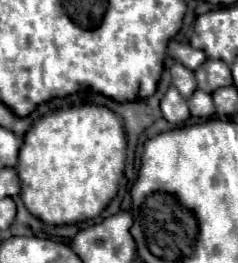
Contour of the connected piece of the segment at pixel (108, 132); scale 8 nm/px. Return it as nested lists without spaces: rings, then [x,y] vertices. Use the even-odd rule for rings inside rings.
[[[74,105],[40,117],[24,135],[16,173],[20,177],[20,197],[28,211],[50,225],[68,225],[92,219],[114,199],[118,181],[124,175],[126,135],[122,119],[102,105]]]

